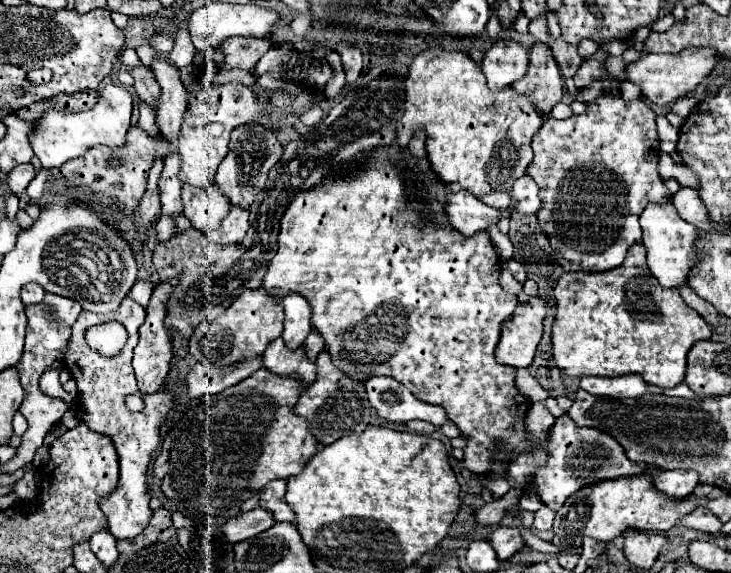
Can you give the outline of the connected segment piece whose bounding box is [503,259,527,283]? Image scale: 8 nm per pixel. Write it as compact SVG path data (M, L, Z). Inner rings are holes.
M511 259L511 261L503 263L503 267L507 267L507 269L513 273L513 277L515 277L519 283L525 283L525 279L527 279L527 275L525 275L525 267L523 267L519 261Z

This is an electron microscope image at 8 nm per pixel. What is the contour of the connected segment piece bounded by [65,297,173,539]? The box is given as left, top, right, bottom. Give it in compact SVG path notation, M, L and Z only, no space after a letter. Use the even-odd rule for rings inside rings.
M125 297L119 305L117 311L111 311L107 315L97 315L97 313L89 313L83 311L81 317L75 321L73 325L73 335L69 341L69 349L65 351L65 367L71 371L73 379L77 381L77 405L75 411L79 415L81 421L85 421L89 425L89 429L97 431L97 433L105 433L113 439L115 449L119 453L119 467L121 467L121 477L119 477L119 485L115 487L113 493L109 493L107 497L103 497L103 513L107 517L107 529L115 539L133 539L137 537L149 523L153 511L149 509L149 485L147 485L147 467L151 463L151 455L159 445L159 427L163 423L163 417L167 415L167 411L173 405L173 397L161 389L159 393L153 393L149 397L141 395L137 389L137 381L135 381L135 373L131 367L131 357L133 357L133 349L137 345L137 331L141 327L141 323L145 321L145 311L141 305L137 305L133 299ZM107 321L117 321L123 323L127 329L127 343L118 356L103 357L97 351L93 351L83 337L83 331L93 327L93 325L101 325ZM135 393L141 395L145 401L145 409L141 413L131 413L123 399L125 395Z

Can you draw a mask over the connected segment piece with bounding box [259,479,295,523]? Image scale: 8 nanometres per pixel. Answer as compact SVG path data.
M281 479L269 483L259 493L259 505L263 509L267 509L275 521L291 521L291 523L295 521L295 515L285 501L285 481L281 481Z

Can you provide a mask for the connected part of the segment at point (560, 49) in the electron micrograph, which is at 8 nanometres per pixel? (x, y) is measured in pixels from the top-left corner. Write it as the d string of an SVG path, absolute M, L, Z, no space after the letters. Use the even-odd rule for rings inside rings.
M557 39L557 43L555 43L553 57L555 57L555 61L557 61L559 69L561 69L561 75L563 75L565 79L573 77L575 71L577 71L577 69L581 67L581 63L583 63L583 59L581 59L579 53L575 51L575 47L573 47L573 45L565 45L565 41L561 41L561 39Z

